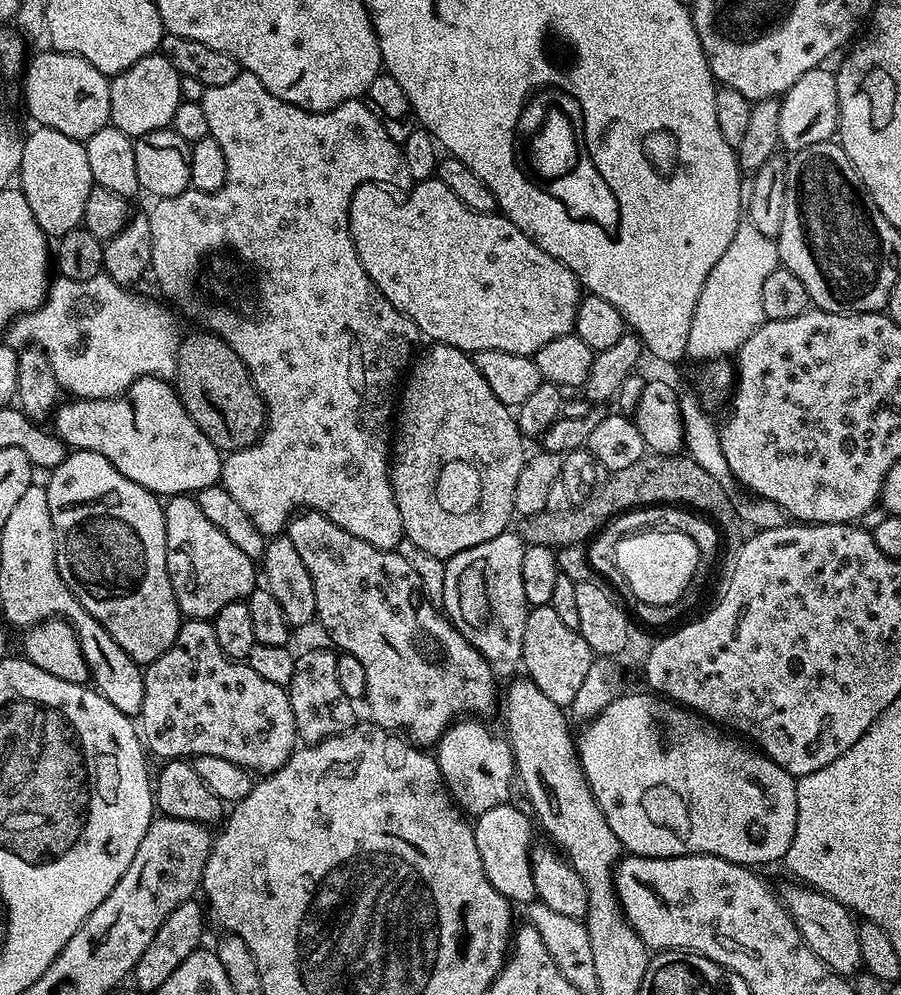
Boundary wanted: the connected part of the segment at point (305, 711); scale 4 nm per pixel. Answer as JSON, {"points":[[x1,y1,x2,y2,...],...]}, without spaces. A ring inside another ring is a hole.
{"points":[[312,648,309,652,299,653,294,666,294,678,290,678,286,689,288,701,294,710,297,737,308,746,348,732,358,723,357,705,344,693,338,682,337,653,328,648]]}

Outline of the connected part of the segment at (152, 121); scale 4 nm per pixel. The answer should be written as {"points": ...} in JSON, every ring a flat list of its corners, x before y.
{"points":[[143,56,134,66,111,77,110,90,111,127,122,130,122,134,138,137,150,134,159,128,168,128,174,118,174,110,180,105,180,73,170,66,164,56]]}

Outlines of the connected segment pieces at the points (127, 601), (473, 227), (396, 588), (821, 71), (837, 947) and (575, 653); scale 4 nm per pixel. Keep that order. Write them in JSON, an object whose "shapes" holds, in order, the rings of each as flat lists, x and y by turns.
{"shapes":[[[73,451,59,466,51,469,49,476,52,477,46,480,48,505,50,506,50,518,56,535,56,565,58,566,58,574,62,574,62,582,66,582,70,594,74,594,74,598,79,604,108,631,110,638,114,638,114,642,118,642,118,646,122,646,122,650,126,650,129,658,135,660,141,666,152,664,172,645,182,623,180,607,176,604,174,590,170,586,170,578,168,577,168,567,166,566,164,504,158,499,156,493,148,492,142,486,130,482,130,478,122,475,109,460,102,458,102,454,97,452]],[[440,179,422,180,415,187,416,189,401,204,380,204,381,185,371,183,358,186,348,207,348,229,352,232,352,241,360,264,371,278,374,287,399,312,403,312,409,320,412,320,423,335,425,332,430,338,429,341,449,344,469,354,480,351,504,351,506,354,532,358,539,348,546,346,546,342,567,336,575,329,576,311,582,299,582,289,576,275,562,261,555,260,550,254,543,252,530,238,526,238,526,234,522,234,522,230,518,230,518,226,514,226,514,222,510,222,502,214,492,216,491,211,473,212,471,208,467,208]],[[301,511,299,514,293,515,288,522,286,535,290,538,290,542,294,542,294,550,298,550,298,554,302,558,302,563,306,565,306,570,310,574,310,582,314,582,314,598,316,599,315,619,320,620,320,624,326,631,332,635,331,643,335,645,341,653,358,658,358,662,362,662,362,670,366,670,366,705,368,704,368,712,371,723,376,724,380,728,389,730,399,730,401,733,407,734,417,745,429,746,435,745,439,741,440,735,445,732,449,726,457,718,463,717,465,714,484,714,480,712,488,712,492,708,492,703,497,703,498,692,496,696,496,680,492,668,488,661,484,659,484,655,465,638,463,632,453,621,449,620,447,615,440,612,433,601,426,598,422,591,420,575,414,570,414,566,406,558,400,556,399,551,385,550,370,546,362,538,354,538,346,530,342,530,334,522,321,514,321,512]],[[828,66,811,68,783,93,778,114,780,142,789,153,801,152,815,144,827,144,837,135,840,126,840,103,836,72]],[[791,883,778,888,778,895,784,901,784,908,791,914,793,922,798,926,806,946,810,946,812,953,831,972,845,978,855,977,861,971,862,965,858,946,858,924,853,913,825,892,817,892,807,884]],[[551,606,533,607,531,611,523,617,523,621,523,671,538,686,538,690,542,690,542,694,546,694,546,698,550,698,550,702,554,702,561,706,569,706,572,701,574,701,575,694,577,694,578,690,581,689,586,674,589,673,590,666,594,659,594,653,590,650,588,643,580,637,579,631,570,626,566,626,566,622,562,622,562,618,558,618,558,614,554,614,554,610]]]}

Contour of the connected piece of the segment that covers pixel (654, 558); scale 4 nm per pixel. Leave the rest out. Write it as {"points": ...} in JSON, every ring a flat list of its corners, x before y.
{"points":[[645,530,632,532,616,544,616,565,622,574,627,591,632,591,642,604,666,606,685,595,688,583,701,567,700,551,694,546,694,538,677,532]]}

